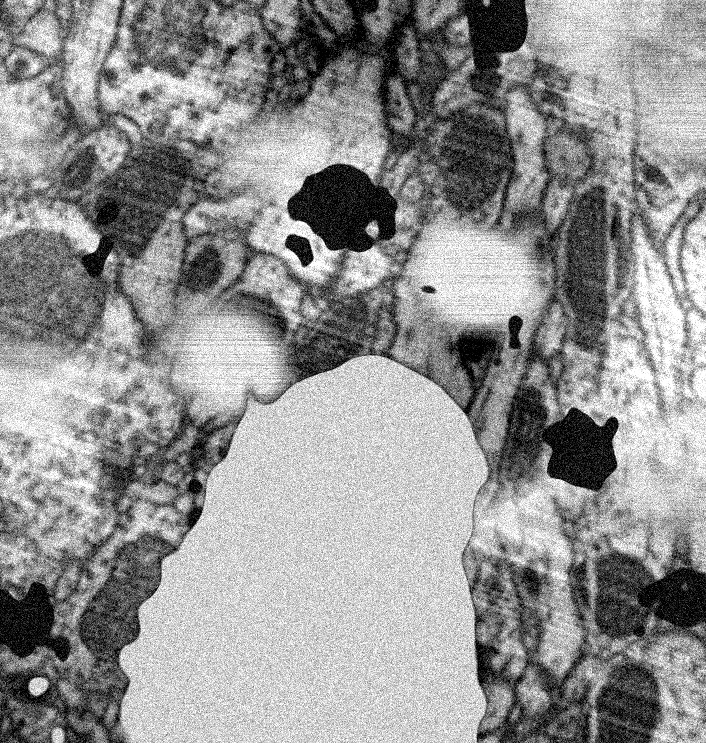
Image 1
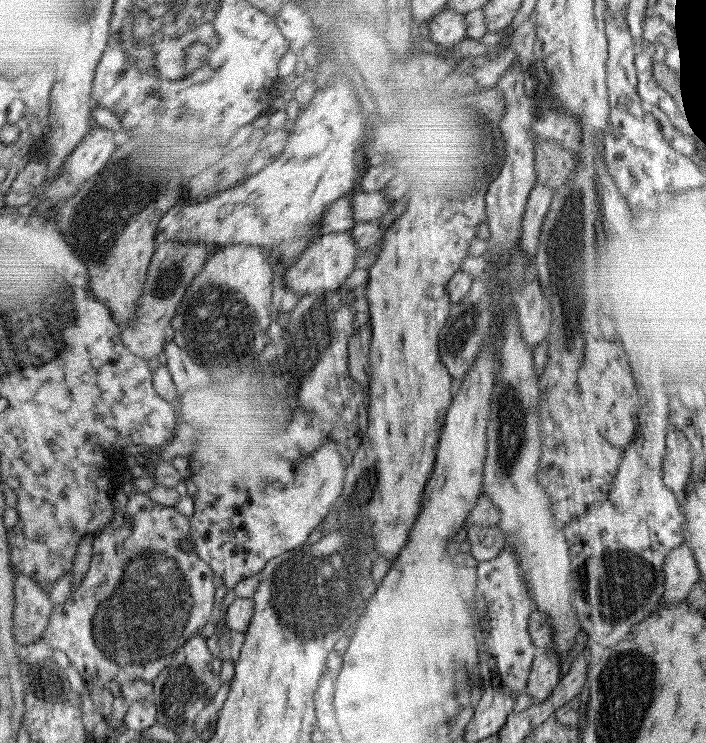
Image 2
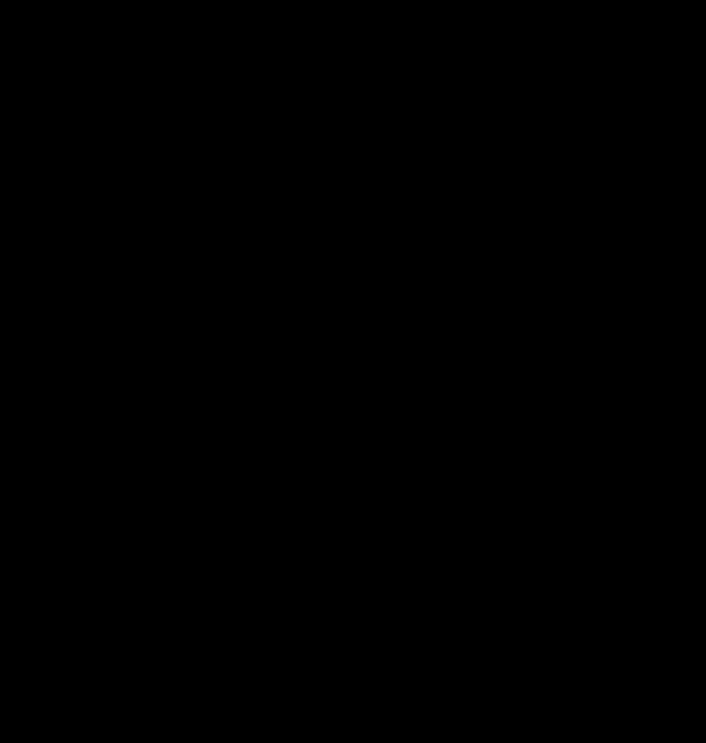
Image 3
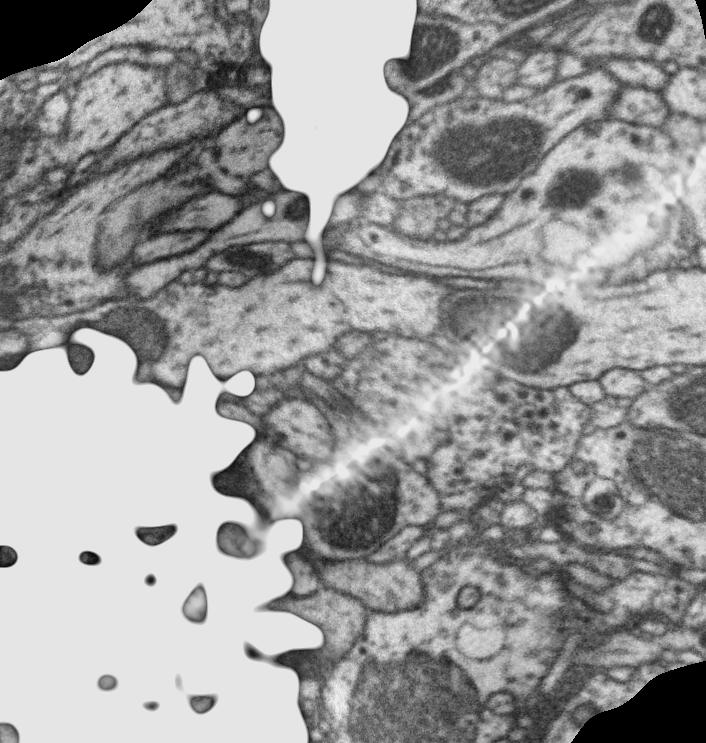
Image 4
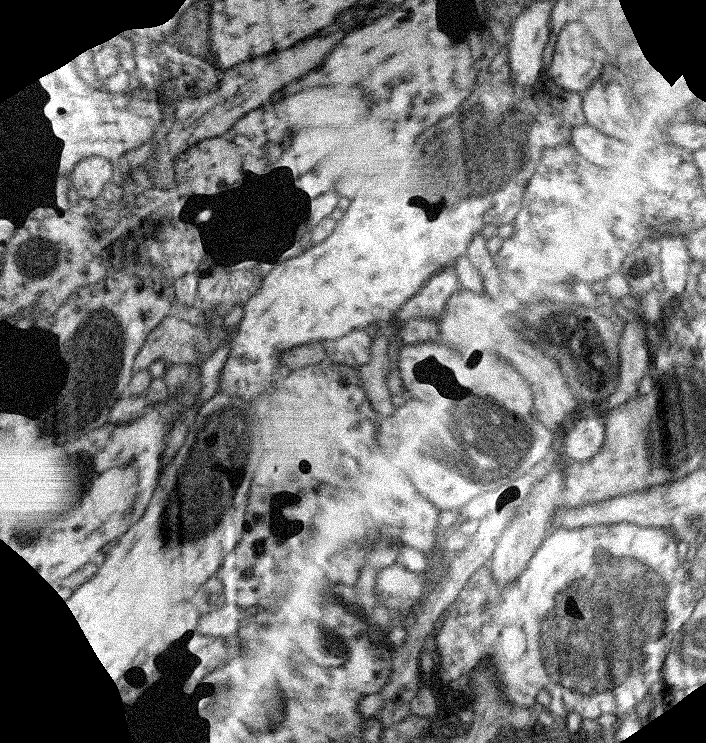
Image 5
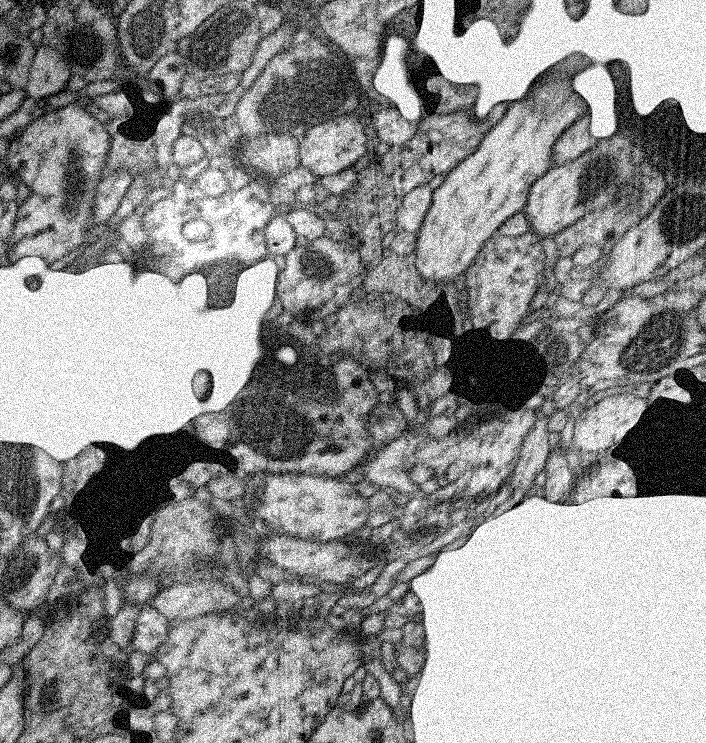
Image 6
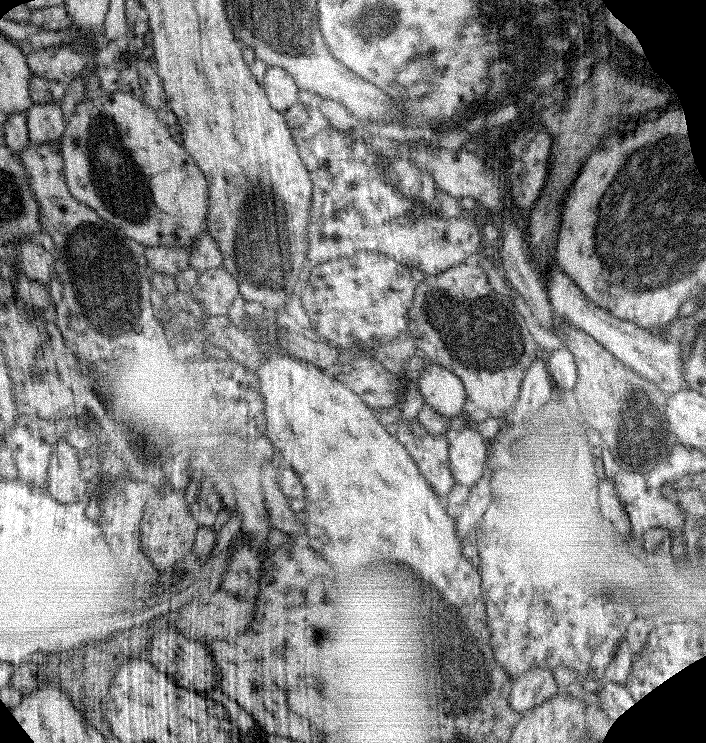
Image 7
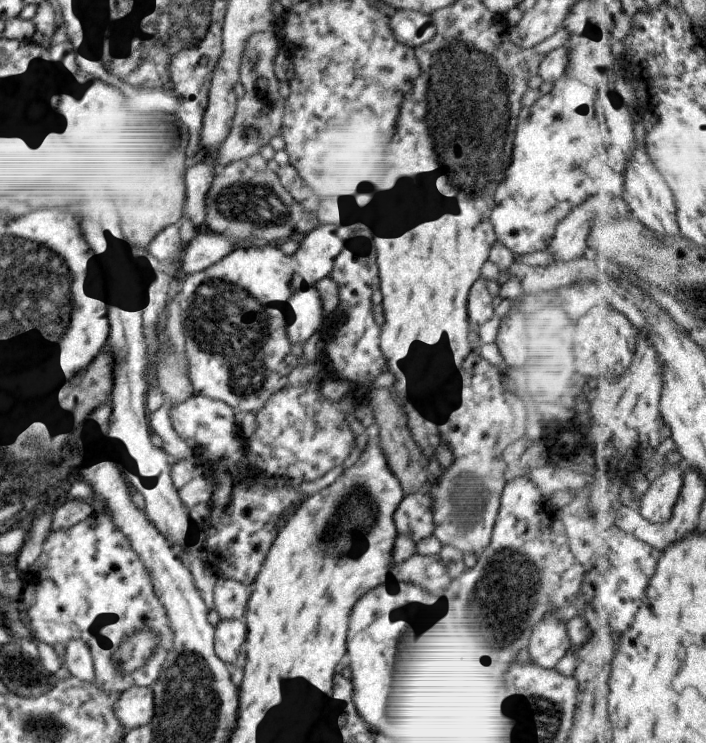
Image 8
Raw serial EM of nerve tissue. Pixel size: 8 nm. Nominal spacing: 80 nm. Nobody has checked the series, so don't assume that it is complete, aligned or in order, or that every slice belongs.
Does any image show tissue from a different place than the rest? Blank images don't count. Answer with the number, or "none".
6

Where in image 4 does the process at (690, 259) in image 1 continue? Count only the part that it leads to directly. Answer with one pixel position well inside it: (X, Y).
(105, 106)

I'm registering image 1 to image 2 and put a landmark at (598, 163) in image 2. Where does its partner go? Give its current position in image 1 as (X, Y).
(620, 166)

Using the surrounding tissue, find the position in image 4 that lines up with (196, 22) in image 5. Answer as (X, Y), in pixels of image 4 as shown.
(138, 57)

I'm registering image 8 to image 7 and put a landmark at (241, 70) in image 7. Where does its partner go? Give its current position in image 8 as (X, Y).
(249, 673)

